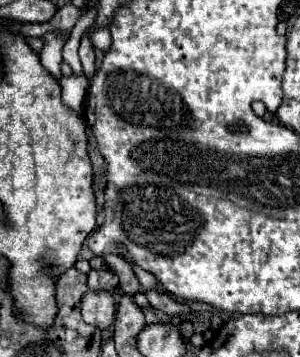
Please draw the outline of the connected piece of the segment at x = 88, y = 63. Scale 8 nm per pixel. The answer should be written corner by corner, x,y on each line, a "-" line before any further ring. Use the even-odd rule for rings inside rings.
84,36
84,38
82,38
78,54
80,54
80,62
82,62
82,68
84,68
86,78
88,78
88,80
92,80
92,76
94,76
94,70
96,70
96,68
94,68
94,48
92,48
92,44
90,44
88,36

